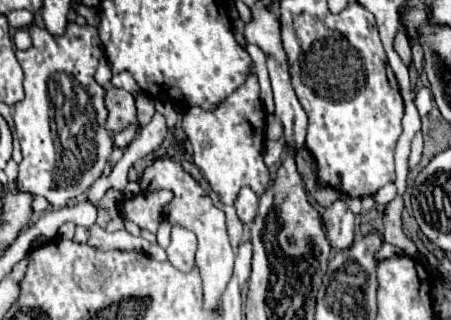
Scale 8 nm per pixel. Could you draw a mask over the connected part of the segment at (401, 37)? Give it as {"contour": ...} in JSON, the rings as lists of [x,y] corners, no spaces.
{"contour":[[[400,30],[400,32],[396,34],[396,40],[394,40],[394,48],[396,48],[396,52],[400,54],[402,62],[404,62],[406,66],[410,66],[410,64],[412,64],[412,54],[410,54],[410,42],[408,42],[408,38],[406,38],[404,30]]]}

